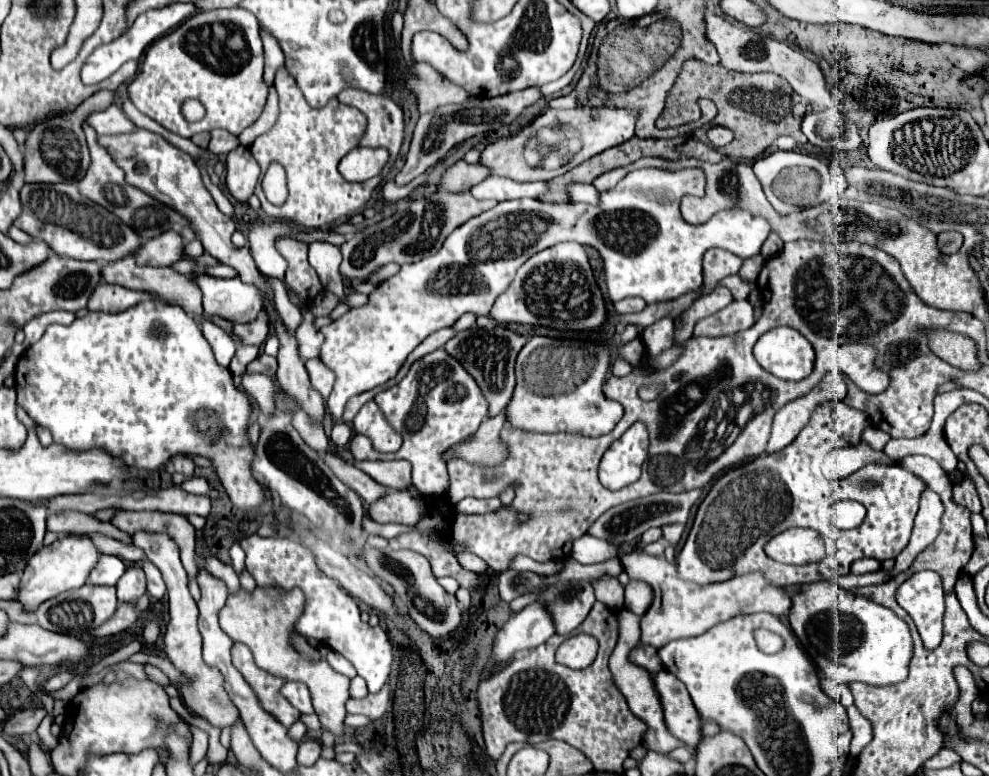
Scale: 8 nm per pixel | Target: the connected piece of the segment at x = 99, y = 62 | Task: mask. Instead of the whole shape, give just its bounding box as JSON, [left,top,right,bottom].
[81,3,197,85]

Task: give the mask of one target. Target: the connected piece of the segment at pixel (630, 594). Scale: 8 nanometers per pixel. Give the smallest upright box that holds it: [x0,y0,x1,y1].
[624,579,653,616]

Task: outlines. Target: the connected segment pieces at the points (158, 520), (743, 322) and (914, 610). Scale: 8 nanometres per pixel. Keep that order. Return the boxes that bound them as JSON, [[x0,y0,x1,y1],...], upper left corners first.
[[111,511,197,579],[693,300,761,337],[897,571,945,650]]

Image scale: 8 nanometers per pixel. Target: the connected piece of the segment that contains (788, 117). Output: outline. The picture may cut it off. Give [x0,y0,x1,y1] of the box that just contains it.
[669,59,811,159]

